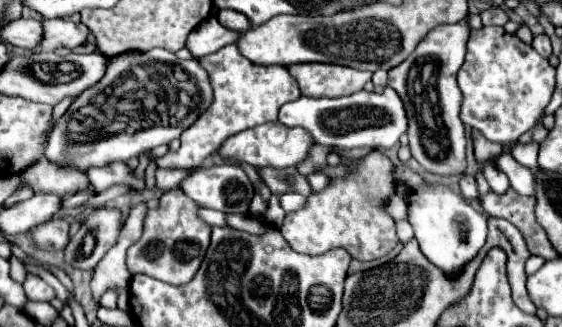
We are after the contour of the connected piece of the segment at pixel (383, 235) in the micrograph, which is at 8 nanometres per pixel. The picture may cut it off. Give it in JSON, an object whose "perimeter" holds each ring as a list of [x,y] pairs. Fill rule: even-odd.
{"perimeter":[[[372,151],[358,163],[352,163],[348,159],[344,159],[344,163],[350,165],[354,173],[350,173],[346,179],[334,179],[328,189],[308,197],[308,203],[302,211],[286,215],[284,219],[286,233],[284,223],[280,231],[290,243],[290,247],[304,255],[320,255],[330,249],[342,247],[354,259],[360,261],[380,259],[398,245],[396,223],[382,209],[382,203],[394,193],[394,179],[392,179],[394,165],[380,151]],[[338,227],[340,229],[344,227],[344,233],[340,233]]]}

